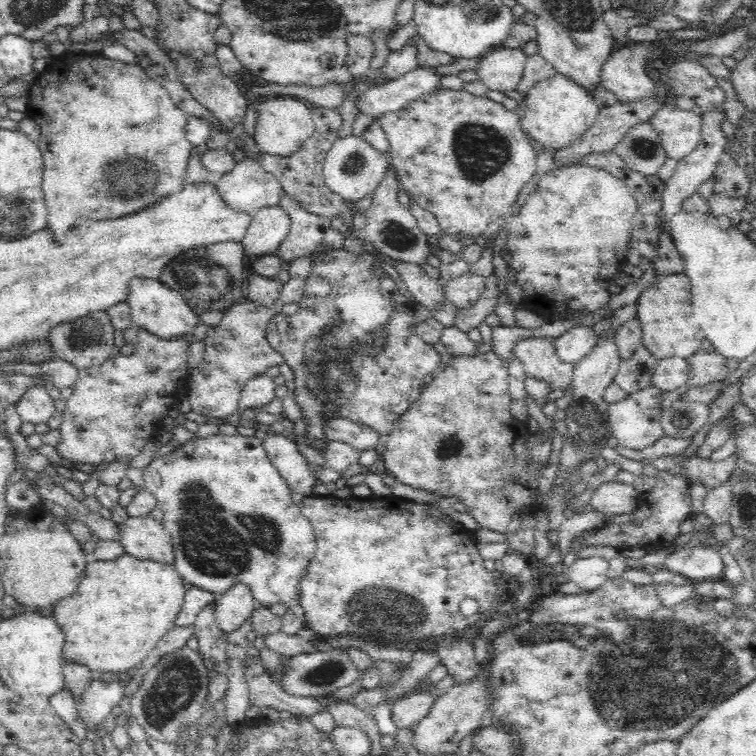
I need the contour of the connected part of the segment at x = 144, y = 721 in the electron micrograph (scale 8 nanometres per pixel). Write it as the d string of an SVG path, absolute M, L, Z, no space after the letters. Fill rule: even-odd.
M190 646L178 647L178 650L172 650L170 654L163 655L143 675L142 682L139 683L138 690L134 692L131 698L129 713L135 717L137 723L146 731L149 739L155 739L160 742L170 742L175 744L180 738L180 728L184 724L197 724L203 715L204 702L210 696L209 693L209 673L205 672L207 663L198 650L190 649Z

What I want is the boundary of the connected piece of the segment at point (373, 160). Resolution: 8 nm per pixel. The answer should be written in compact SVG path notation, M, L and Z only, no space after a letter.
M351 135L338 138L330 147L323 164L323 175L326 186L332 192L339 194L345 201L356 202L373 194L390 168L388 153L382 153L362 137Z

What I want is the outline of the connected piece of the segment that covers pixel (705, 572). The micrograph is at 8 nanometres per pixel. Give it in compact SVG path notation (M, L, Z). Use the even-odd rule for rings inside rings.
M706 542L670 553L661 567L698 582L720 579L724 563L715 546Z

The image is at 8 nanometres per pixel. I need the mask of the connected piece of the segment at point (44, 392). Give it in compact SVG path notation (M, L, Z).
M46 382L33 387L24 397L16 402L15 407L23 422L33 425L47 423L56 411L54 394Z

